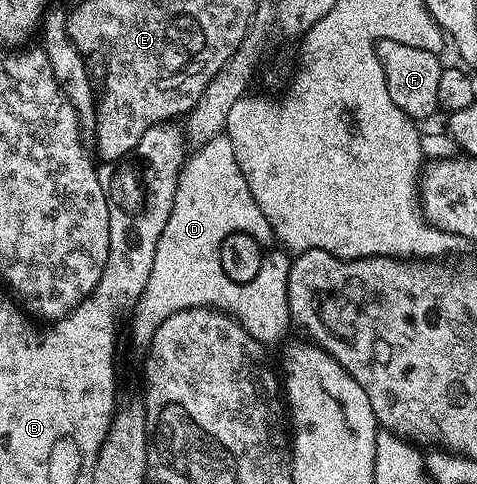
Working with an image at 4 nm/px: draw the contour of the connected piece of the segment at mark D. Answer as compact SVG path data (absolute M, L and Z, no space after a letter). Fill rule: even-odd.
M222 133L217 135L211 141L200 144L196 148L197 151L188 156L185 160L184 167L181 168L179 177L177 178L177 188L175 189L175 205L171 205L171 217L167 217L167 225L163 225L163 237L159 237L159 245L155 245L155 265L151 265L151 278L147 280L147 289L143 289L141 300L137 302L136 307L131 312L133 318L133 331L142 341L152 339L155 329L159 329L159 325L167 317L171 317L171 313L179 313L183 309L195 309L196 307L213 307L217 311L226 311L231 318L237 319L243 325L243 329L247 329L247 333L251 333L251 337L255 337L255 341L259 341L263 345L269 343L277 343L285 335L285 330L290 330L291 320L289 317L289 306L287 305L287 277L289 276L290 256L285 255L269 255L266 254L261 261L259 273L255 273L255 277L251 277L251 281L246 283L236 283L231 281L231 277L227 277L227 273L223 273L223 265L219 265L219 249L223 245L223 241L227 237L231 237L231 233L247 233L251 237L255 237L257 242L262 245L268 245L274 242L275 236L271 229L271 221L267 221L267 217L263 217L263 209L259 209L259 205L255 205L255 197L251 197L251 189L247 185L247 177L243 177L243 169L239 169L239 161L235 161L235 149L231 149L231 141L228 134Z

